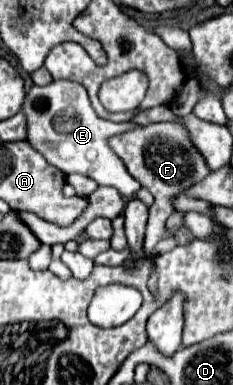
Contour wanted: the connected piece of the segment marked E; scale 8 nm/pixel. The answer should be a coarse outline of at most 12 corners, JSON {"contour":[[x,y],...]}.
{"contour":[[74,81],[34,85],[28,141],[66,175],[140,183],[108,147],[136,123],[98,117]]}

